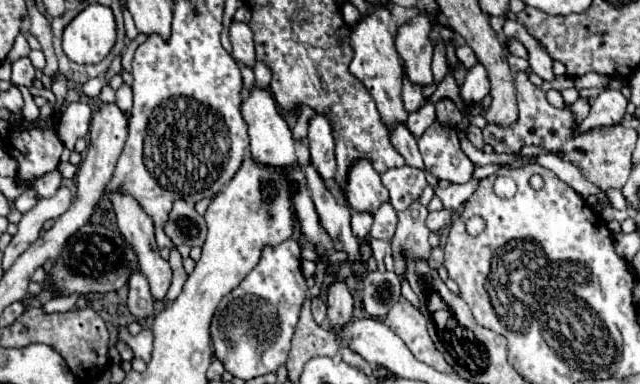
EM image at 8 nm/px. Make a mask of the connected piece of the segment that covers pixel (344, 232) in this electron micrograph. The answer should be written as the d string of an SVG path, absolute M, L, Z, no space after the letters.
M307 164L305 168L307 184L311 190L311 198L315 202L321 226L329 232L329 236L335 242L335 250L345 250L347 252L347 262L355 264L361 262L361 252L359 252L359 238L353 236L351 232L351 210L347 204L339 204L333 194L325 188L319 172Z

